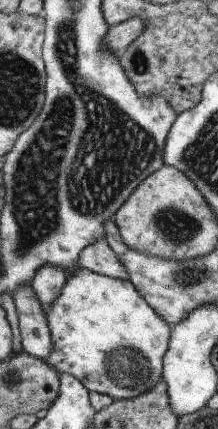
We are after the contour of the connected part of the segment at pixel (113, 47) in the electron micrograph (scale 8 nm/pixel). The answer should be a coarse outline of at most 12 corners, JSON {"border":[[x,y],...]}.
{"border":[[135,17],[111,26],[102,45],[119,58],[150,21]]}

